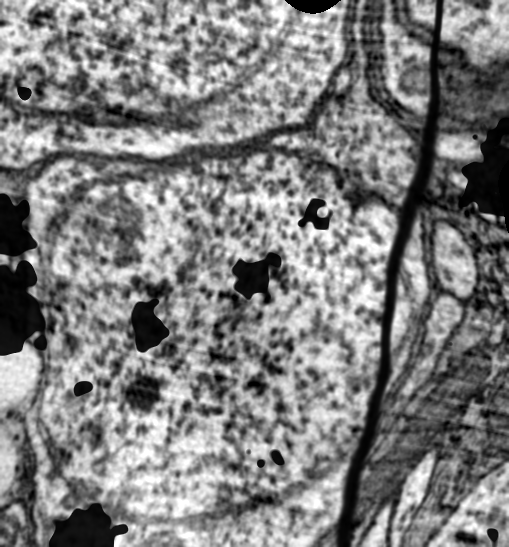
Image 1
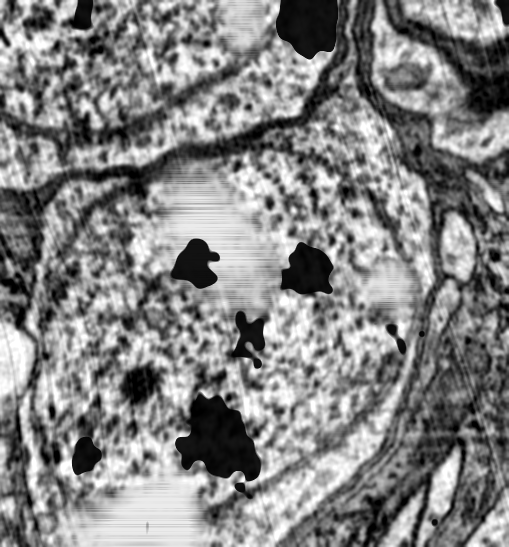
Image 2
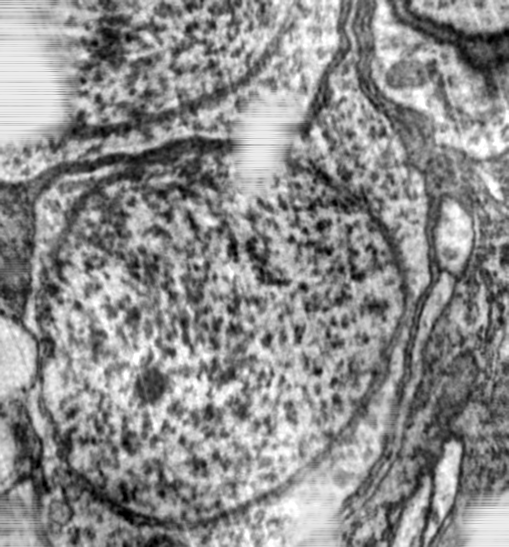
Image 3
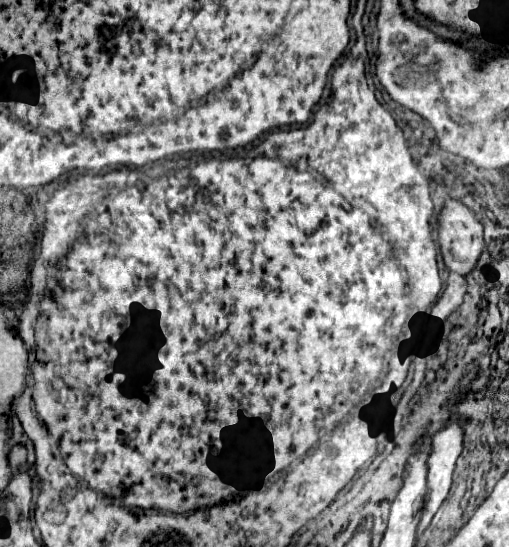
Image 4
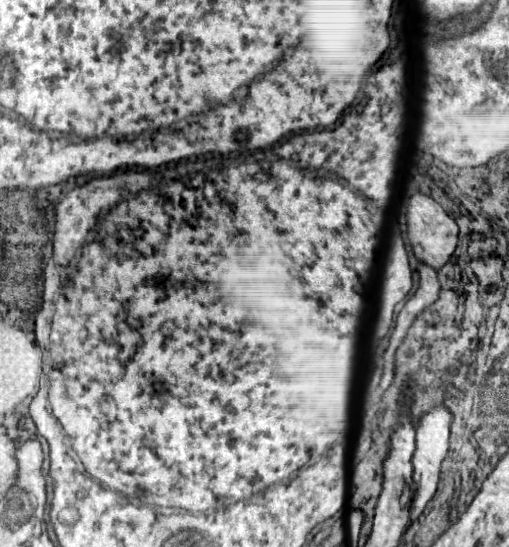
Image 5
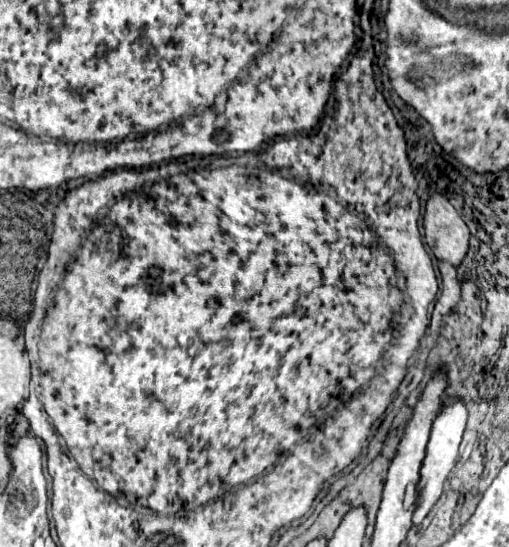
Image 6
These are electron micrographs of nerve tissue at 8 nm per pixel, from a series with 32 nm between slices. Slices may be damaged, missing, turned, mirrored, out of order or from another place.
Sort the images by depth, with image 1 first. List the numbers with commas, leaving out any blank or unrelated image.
1, 2, 3, 4, 5, 6

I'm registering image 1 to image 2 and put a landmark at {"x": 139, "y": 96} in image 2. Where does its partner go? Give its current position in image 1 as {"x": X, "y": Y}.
{"x": 151, "y": 100}

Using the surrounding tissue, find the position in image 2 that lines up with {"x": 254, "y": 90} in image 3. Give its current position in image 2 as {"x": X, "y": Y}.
{"x": 245, "y": 85}

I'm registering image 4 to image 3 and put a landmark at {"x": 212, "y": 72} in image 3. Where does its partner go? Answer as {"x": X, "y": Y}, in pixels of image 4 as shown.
{"x": 197, "y": 67}

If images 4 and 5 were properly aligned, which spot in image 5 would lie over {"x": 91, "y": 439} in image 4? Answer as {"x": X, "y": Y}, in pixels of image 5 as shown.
{"x": 106, "y": 440}

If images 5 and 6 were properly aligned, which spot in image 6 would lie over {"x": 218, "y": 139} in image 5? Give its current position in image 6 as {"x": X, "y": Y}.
{"x": 198, "y": 140}

